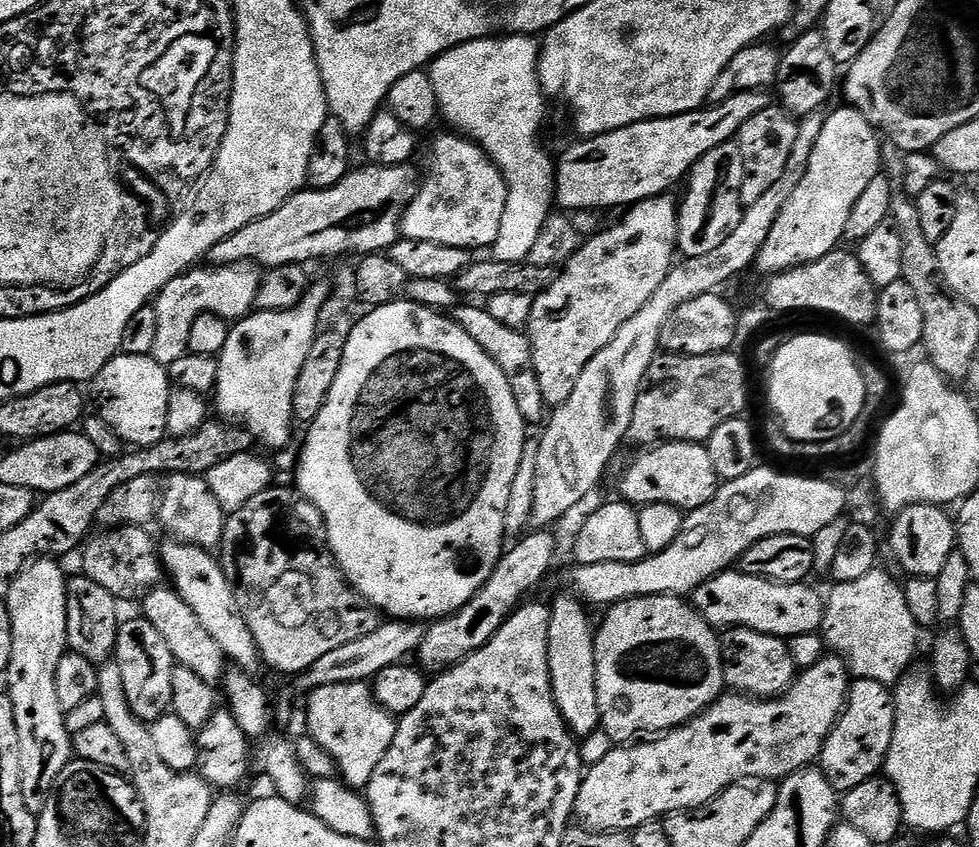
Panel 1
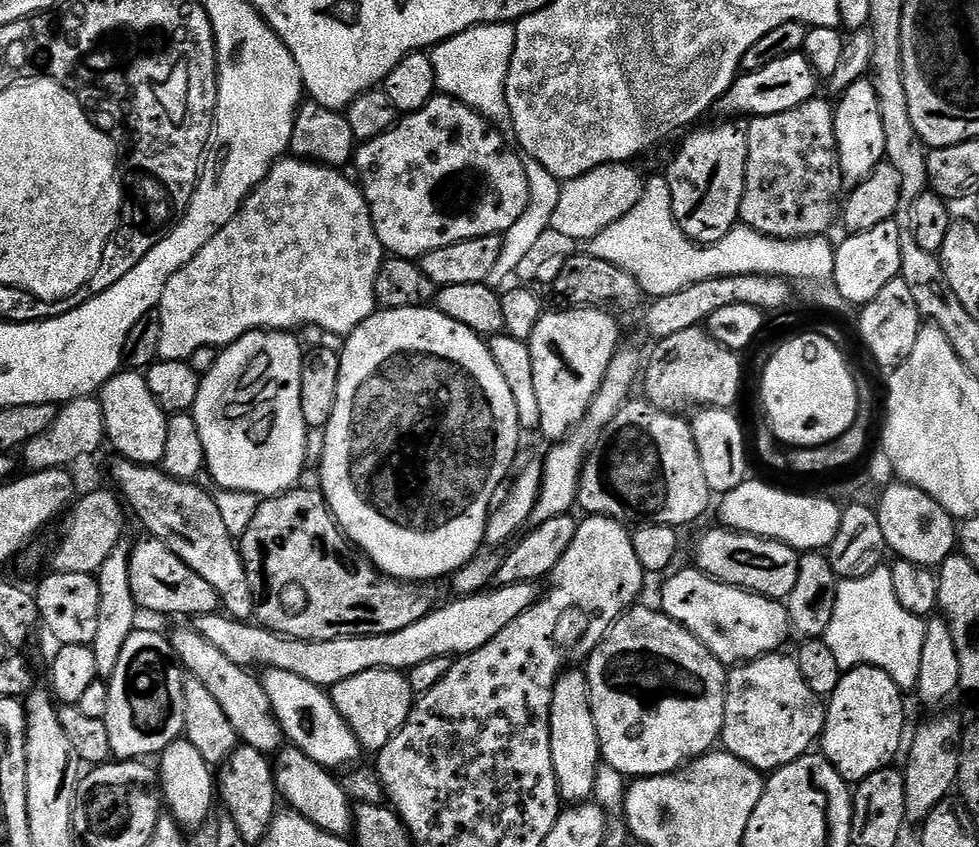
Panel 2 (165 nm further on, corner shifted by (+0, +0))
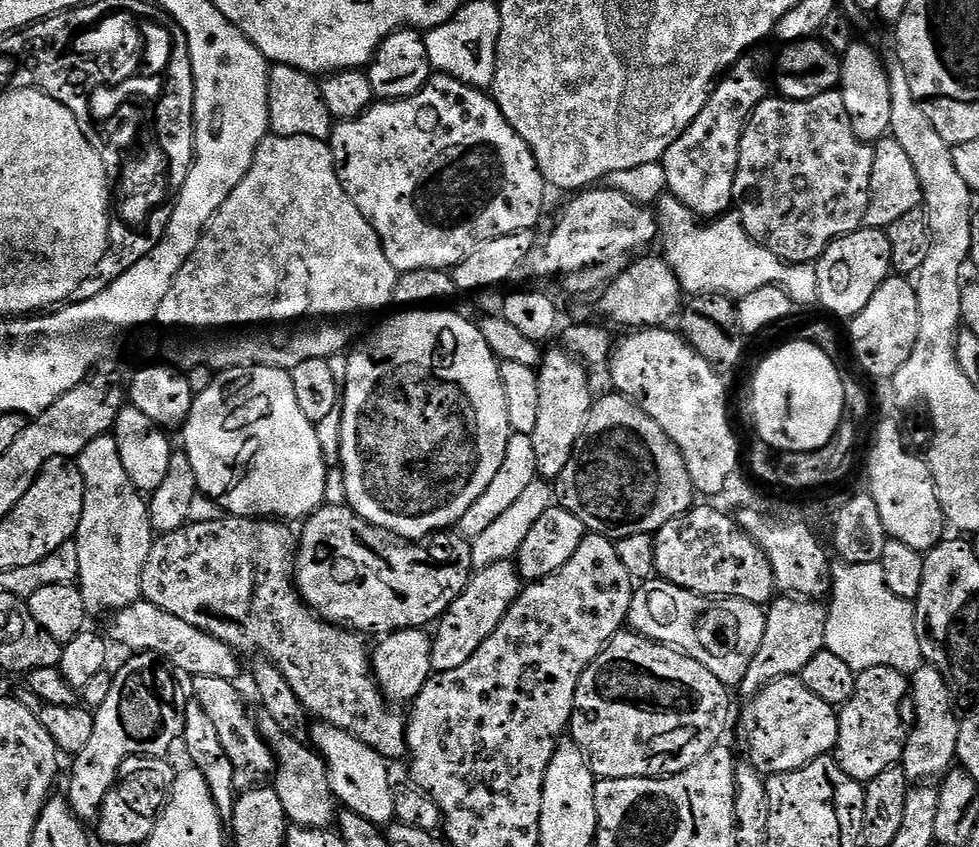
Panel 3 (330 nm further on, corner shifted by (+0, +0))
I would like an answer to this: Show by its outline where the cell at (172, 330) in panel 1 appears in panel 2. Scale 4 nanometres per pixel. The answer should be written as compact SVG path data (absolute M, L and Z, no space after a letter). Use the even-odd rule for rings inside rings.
M281 158L276 161L275 166L268 171L266 178L254 191L251 192L244 203L241 204L238 214L166 282L166 290L162 290L160 299L161 316L161 341L158 344L159 359L162 360L187 360L191 361L194 350L203 348L223 349L225 346L233 344L238 338L242 338L247 332L259 332L261 330L271 330L274 332L286 332L289 330L301 330L308 324L320 326L323 330L333 331L334 334L347 337L366 318L370 318L372 313L377 311L376 291L374 282L378 278L378 270L384 265L386 253L380 244L378 234L374 230L372 215L368 209L368 203L364 193L355 179L347 180L345 173L339 168L328 168L324 164L318 164L311 160L301 160L299 158Z

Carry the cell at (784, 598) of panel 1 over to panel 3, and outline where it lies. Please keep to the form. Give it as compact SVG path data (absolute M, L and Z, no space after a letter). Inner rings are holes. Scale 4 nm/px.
M653 578L643 581L633 591L626 624L638 635L657 640L659 644L668 644L702 662L702 666L706 666L706 670L710 670L710 674L714 674L714 678L718 678L723 684L738 686L742 678L746 678L746 670L750 670L750 662L754 662L754 654L758 654L758 646L762 646L762 634L766 634L766 612L761 605L745 600L699 596L682 586Z

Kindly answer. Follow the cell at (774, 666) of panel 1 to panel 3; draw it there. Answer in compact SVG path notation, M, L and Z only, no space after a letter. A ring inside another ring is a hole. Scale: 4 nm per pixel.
M799 676L778 678L751 701L752 721L748 724L748 760L767 778L805 768L818 758L835 753L840 717L818 694L806 690Z

